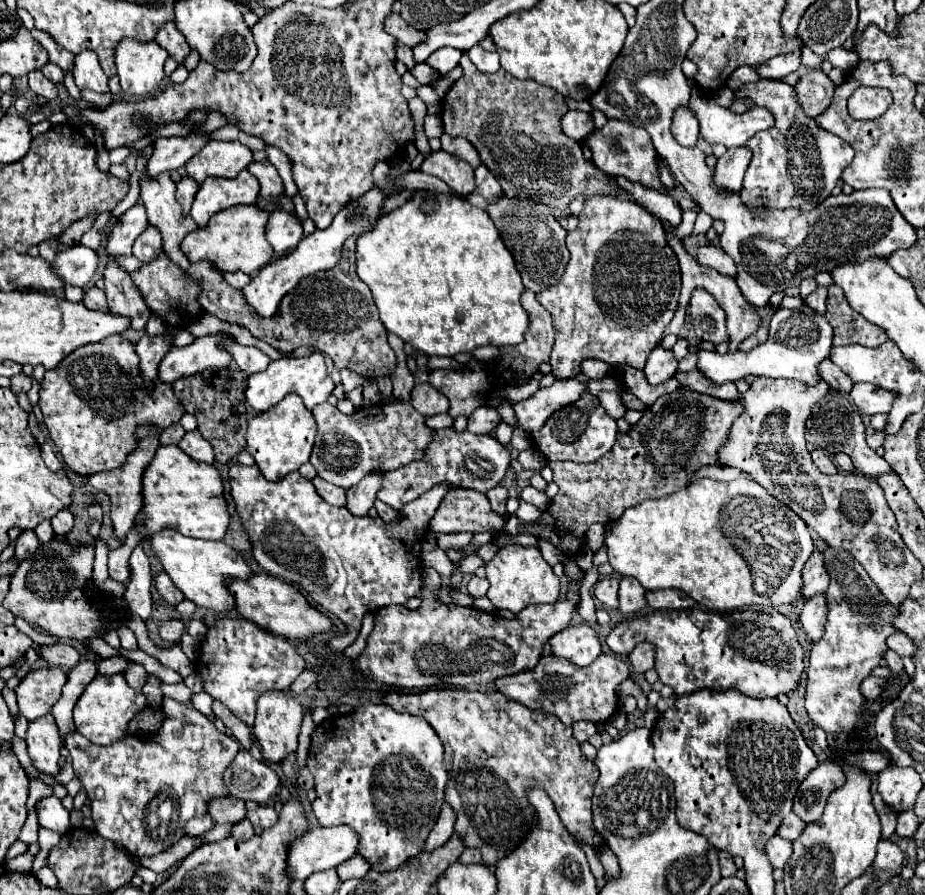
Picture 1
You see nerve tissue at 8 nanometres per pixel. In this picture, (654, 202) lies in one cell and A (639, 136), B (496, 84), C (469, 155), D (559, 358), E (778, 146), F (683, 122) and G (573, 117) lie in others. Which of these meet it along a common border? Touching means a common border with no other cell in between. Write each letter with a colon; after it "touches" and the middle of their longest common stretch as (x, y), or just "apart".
A: touches (640, 184)
B: touches (624, 189)
C: apart
D: touches (650, 212)
E: apart
F: apart
G: apart

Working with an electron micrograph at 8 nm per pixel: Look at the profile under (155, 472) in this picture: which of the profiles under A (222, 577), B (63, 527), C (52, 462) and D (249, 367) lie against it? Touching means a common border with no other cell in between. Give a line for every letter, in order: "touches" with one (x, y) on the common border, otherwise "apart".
A: touches (184, 534)
B: apart
C: apart
D: apart

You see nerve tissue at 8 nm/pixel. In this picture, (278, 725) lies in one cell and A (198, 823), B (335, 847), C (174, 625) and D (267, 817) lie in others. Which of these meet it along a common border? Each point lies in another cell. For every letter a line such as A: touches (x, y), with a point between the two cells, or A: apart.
A: apart
B: apart
C: apart
D: apart

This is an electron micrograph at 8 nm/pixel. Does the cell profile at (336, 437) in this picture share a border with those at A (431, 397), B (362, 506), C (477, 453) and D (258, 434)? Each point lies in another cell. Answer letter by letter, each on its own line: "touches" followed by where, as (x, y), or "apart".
A: touches (416, 409)
B: touches (364, 477)
C: touches (413, 461)
D: touches (315, 434)

